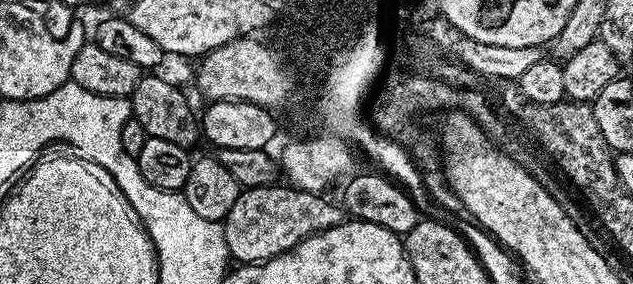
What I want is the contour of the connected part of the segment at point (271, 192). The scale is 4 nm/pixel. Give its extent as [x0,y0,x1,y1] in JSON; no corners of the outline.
[223,182,343,265]

